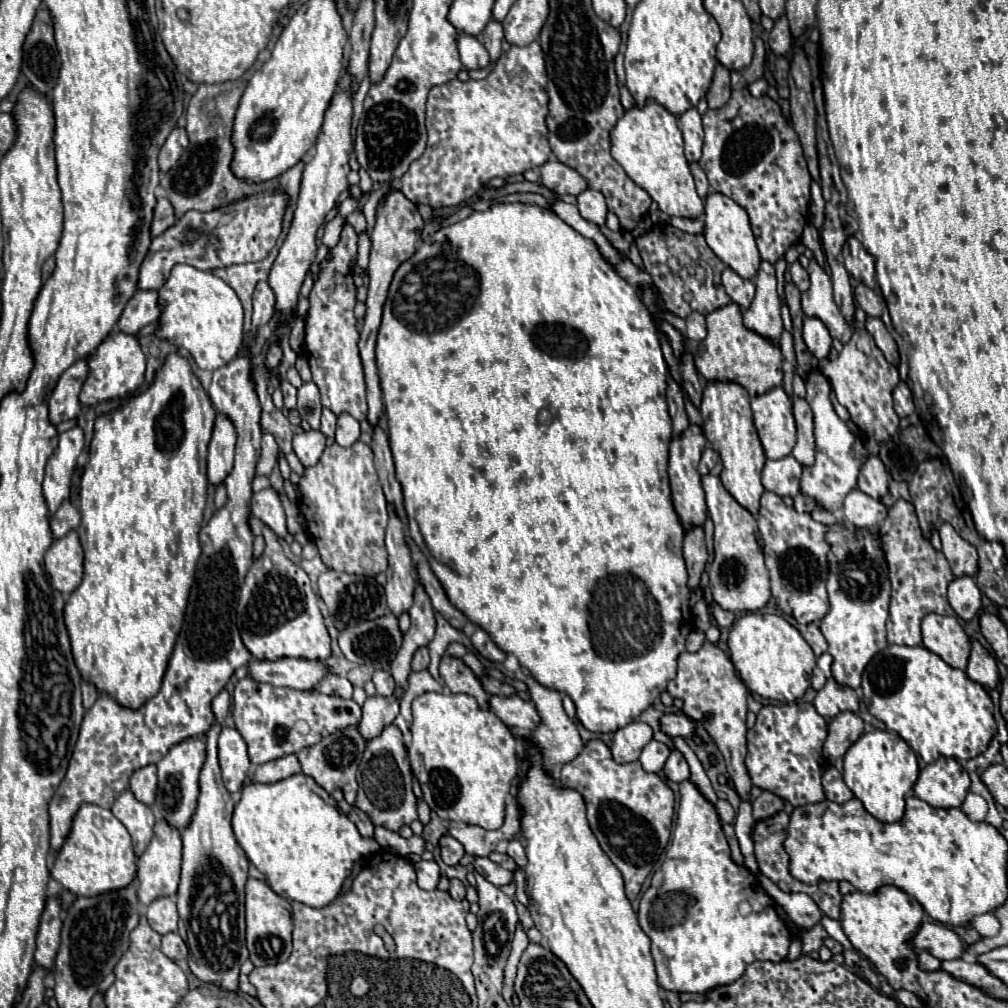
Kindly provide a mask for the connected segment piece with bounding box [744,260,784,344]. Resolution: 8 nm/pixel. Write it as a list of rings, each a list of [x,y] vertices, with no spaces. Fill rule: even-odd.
[[[760,262],[758,274],[754,276],[756,296],[748,310],[744,310],[744,326],[770,338],[778,344],[782,334],[782,318],[780,318],[780,298],[776,292],[776,276],[774,266],[770,262]]]

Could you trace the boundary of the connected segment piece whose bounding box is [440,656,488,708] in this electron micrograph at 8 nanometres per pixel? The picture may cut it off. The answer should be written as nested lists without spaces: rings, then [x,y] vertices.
[[[444,656],[440,662],[440,676],[450,692],[462,692],[474,696],[480,708],[488,708],[488,694],[484,692],[480,678],[460,658]]]

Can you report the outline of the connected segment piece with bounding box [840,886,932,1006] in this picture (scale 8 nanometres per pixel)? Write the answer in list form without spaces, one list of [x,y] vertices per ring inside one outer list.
[[[880,886],[874,894],[852,892],[842,898],[840,924],[852,946],[872,962],[878,974],[884,976],[894,990],[910,990],[932,1006],[932,996],[928,996],[928,992],[920,984],[920,976],[924,976],[924,972],[918,970],[916,950],[908,946],[908,940],[922,924],[922,918],[924,908],[896,886]]]

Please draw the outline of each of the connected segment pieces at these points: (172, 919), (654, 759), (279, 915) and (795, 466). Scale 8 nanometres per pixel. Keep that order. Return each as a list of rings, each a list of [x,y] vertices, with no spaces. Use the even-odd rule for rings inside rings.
[[[168,896],[156,898],[156,902],[152,902],[146,908],[146,918],[148,918],[148,924],[152,926],[152,930],[156,930],[158,934],[176,932],[176,924],[178,924],[176,902]]]
[[[652,740],[644,746],[642,750],[642,756],[640,756],[640,764],[646,772],[654,772],[654,774],[660,774],[662,768],[664,768],[664,762],[668,760],[668,746],[664,742],[658,742],[658,740]]]
[[[264,880],[246,882],[246,946],[254,966],[284,962],[292,952],[292,906],[286,898],[272,892]]]
[[[790,454],[780,460],[766,460],[762,470],[762,486],[778,496],[796,496],[800,492],[802,464]]]

